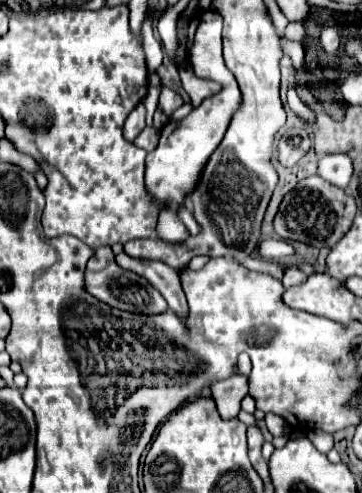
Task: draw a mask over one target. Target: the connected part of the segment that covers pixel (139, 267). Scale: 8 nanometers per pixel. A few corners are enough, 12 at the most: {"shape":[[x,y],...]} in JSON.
{"shape":[[115,259],[145,277],[181,317],[187,315],[179,275],[161,261]]}

